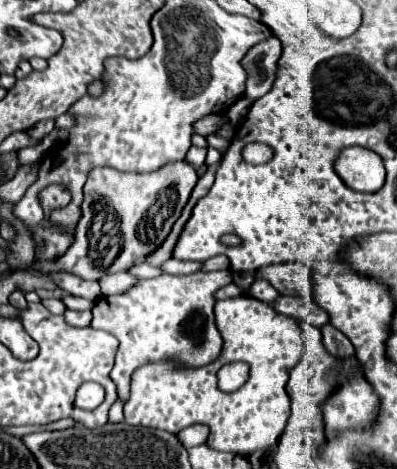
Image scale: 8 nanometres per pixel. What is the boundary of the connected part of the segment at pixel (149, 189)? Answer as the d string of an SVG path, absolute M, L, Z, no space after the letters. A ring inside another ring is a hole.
M174 161L154 173L122 173L110 167L92 169L84 185L82 217L76 225L74 243L52 263L34 261L32 269L38 273L48 273L48 269L66 271L96 281L106 273L126 271L130 265L142 263L166 239L196 183L198 173L188 161Z

